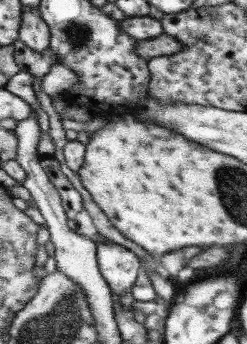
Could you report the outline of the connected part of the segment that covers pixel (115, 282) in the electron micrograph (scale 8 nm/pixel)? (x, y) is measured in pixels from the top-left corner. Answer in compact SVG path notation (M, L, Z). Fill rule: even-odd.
M107 241L97 244L97 257L100 271L113 293L122 295L134 289L143 270L136 253L118 243Z

